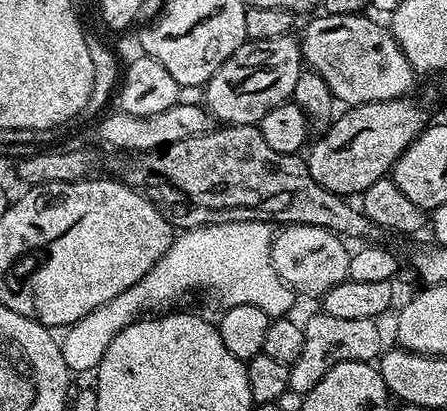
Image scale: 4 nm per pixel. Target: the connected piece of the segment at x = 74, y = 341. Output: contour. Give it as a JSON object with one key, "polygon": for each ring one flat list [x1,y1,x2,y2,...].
{"polygon":[[264,220,220,222,179,231,160,262,156,262,156,266,152,266,136,286,84,314,84,318,61,333,60,343,67,368,74,374,93,373,102,360,104,350,108,350,112,338,116,338,120,330,143,314,169,309,174,306,169,304,176,303,185,292,207,292,216,303,222,304,223,309,251,304,272,318,285,317,296,296,272,266,273,241,271,225]]}

